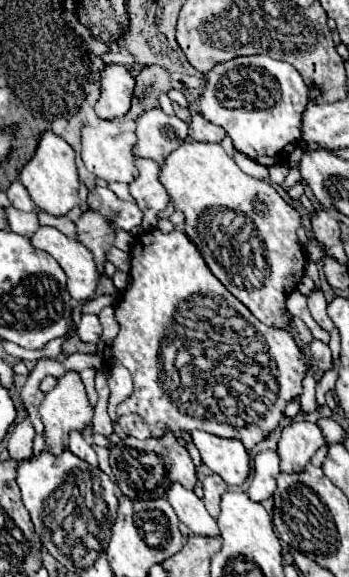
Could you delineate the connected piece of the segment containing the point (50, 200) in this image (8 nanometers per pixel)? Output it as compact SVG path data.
M44 131L40 135L38 147L32 159L22 167L18 181L26 187L34 205L50 215L66 215L72 207L80 203L80 197L78 197L80 183L78 183L78 171L74 163L74 151L64 139L60 139L52 131Z

